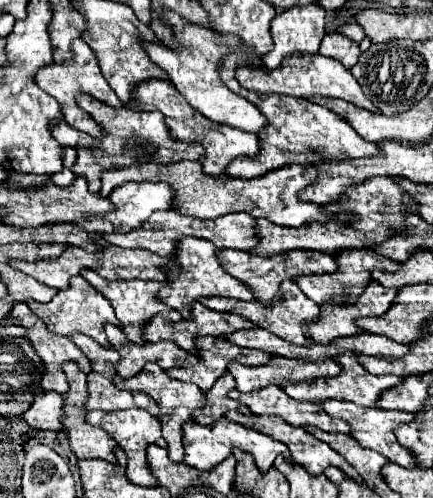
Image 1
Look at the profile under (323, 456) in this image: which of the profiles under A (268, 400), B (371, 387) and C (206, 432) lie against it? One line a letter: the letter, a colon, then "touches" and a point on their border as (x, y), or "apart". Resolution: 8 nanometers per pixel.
A: touches (282, 419)
B: apart
C: touches (262, 433)

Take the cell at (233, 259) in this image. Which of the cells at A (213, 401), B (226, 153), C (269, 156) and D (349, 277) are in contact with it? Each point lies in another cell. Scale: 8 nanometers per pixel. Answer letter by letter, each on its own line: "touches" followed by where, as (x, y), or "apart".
A: apart
B: apart
C: apart
D: touches (321, 274)

